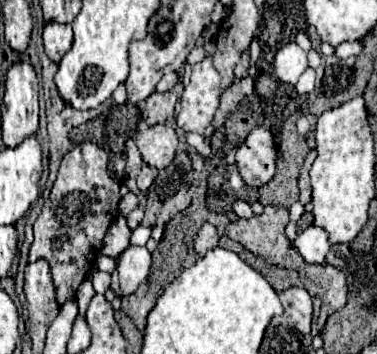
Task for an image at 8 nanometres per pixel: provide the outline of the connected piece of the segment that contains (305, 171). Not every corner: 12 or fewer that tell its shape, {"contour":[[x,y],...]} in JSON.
{"contour":[[311,151],[299,173],[299,187],[303,193],[311,195],[309,169],[315,159],[315,151]]}

